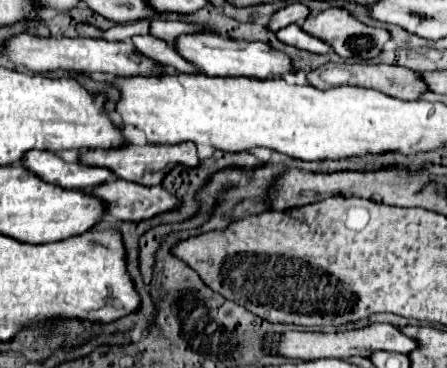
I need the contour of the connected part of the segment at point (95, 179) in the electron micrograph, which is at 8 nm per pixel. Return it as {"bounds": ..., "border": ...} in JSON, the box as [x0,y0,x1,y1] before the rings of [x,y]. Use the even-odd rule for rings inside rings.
{"bounds":[24,150,114,190],"border":[[[30,150],[24,156],[24,166],[32,170],[38,178],[50,184],[58,184],[62,188],[80,188],[90,190],[94,186],[104,184],[114,174],[108,168],[94,168],[82,162],[66,164],[60,156],[52,152]]]}

